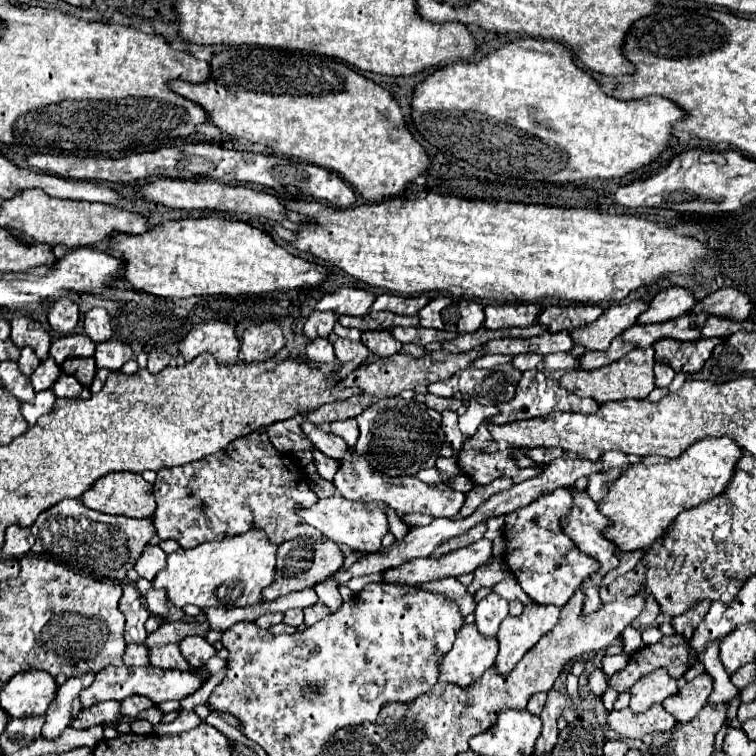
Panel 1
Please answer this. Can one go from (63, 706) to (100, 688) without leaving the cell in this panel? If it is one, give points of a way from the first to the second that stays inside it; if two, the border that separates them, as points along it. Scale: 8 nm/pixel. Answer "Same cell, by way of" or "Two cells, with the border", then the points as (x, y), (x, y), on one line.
Two cells, with the border (83, 709), (79, 699), (79, 693), (84, 688), (87, 688), (88, 686), (90, 686), (90, 684), (92, 684), (95, 675)

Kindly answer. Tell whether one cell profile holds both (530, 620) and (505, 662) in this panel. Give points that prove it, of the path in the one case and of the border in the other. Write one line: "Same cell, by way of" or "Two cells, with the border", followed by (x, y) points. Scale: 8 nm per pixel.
Same cell, by way of (514, 643)

